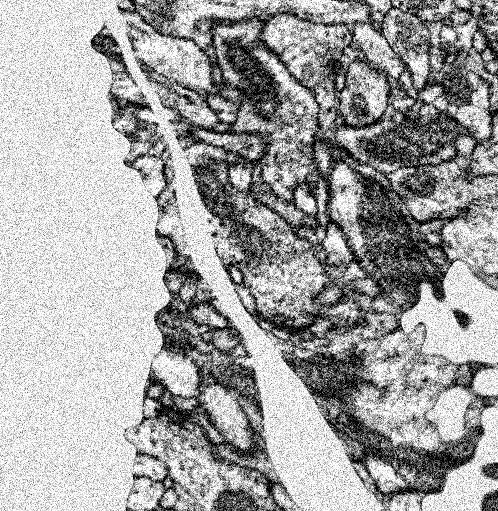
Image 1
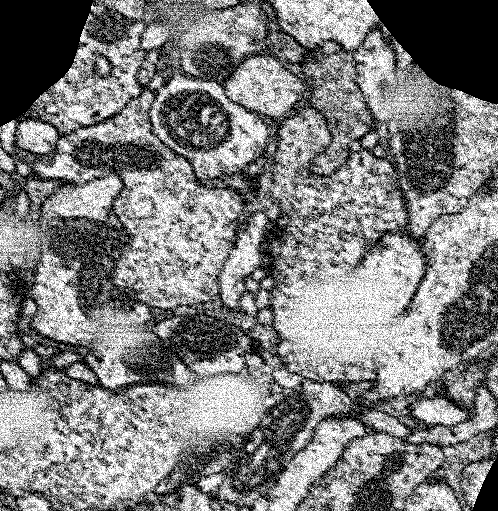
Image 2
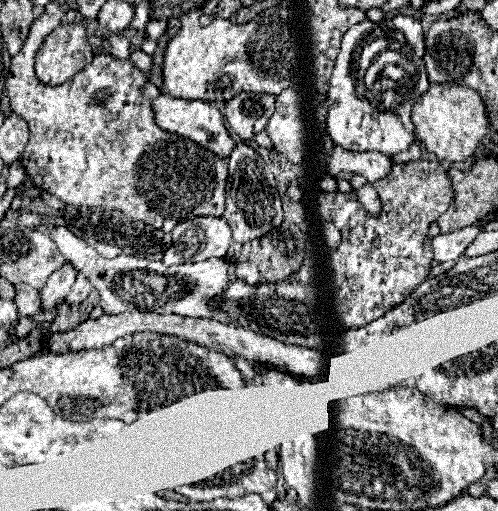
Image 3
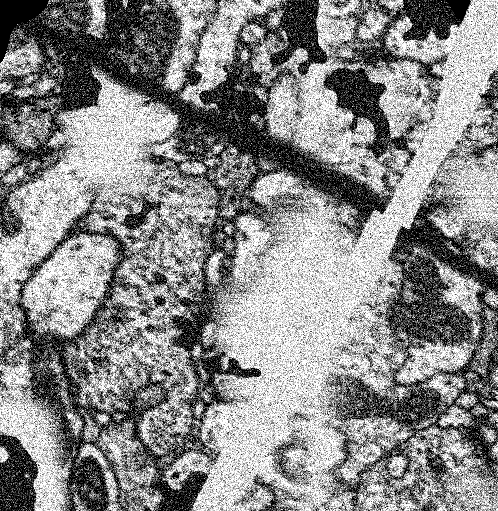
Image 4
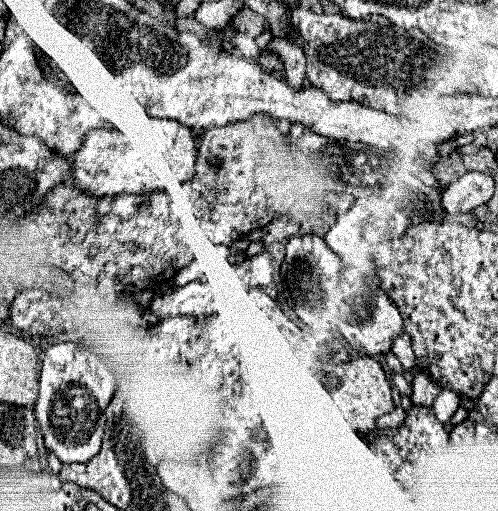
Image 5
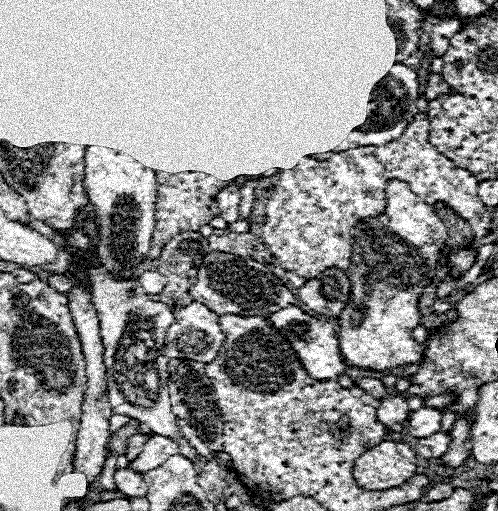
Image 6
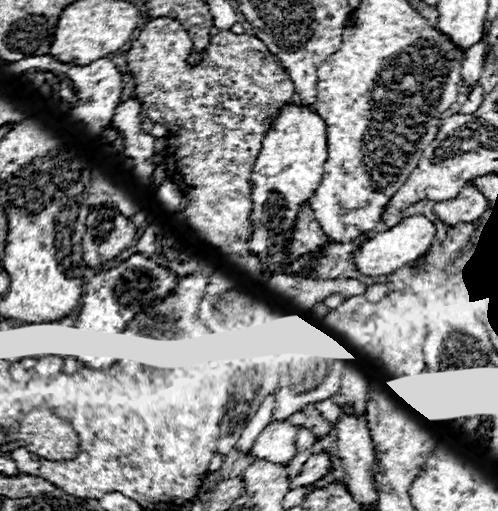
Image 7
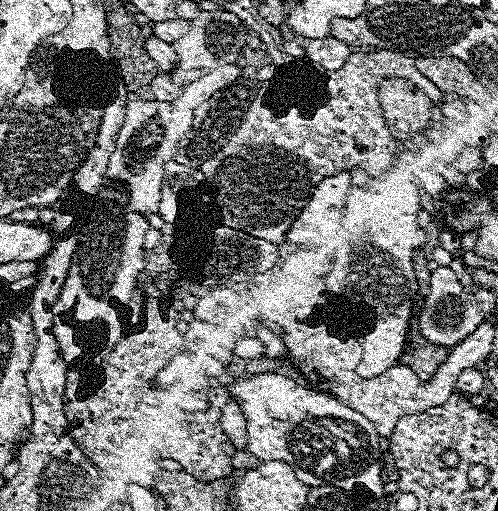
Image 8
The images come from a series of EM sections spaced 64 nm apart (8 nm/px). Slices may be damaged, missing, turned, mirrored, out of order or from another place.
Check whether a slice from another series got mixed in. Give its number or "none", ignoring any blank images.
1

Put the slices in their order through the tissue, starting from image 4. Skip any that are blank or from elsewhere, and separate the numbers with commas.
4, 5, 2, 7, 6, 3, 8

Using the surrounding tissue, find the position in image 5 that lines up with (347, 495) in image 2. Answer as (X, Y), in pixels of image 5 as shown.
(377, 80)

